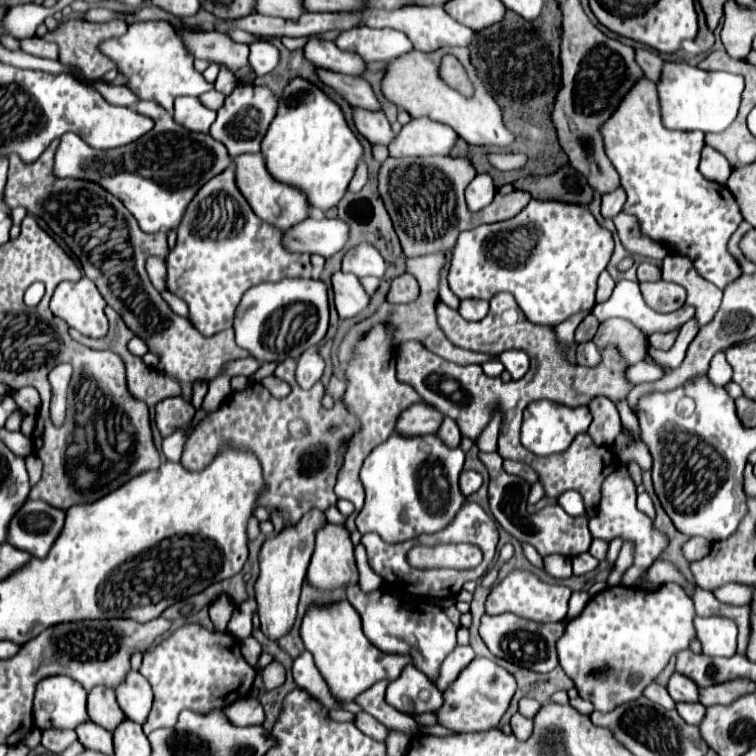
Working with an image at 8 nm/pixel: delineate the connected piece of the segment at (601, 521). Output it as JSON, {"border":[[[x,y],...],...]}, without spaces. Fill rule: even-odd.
{"border":[[[620,465],[612,475],[606,477],[606,481],[602,485],[602,505],[598,509],[598,515],[590,519],[590,533],[594,539],[602,539],[602,541],[612,541],[612,539],[620,537],[622,541],[634,543],[634,563],[626,571],[624,581],[622,581],[626,587],[632,587],[634,581],[642,573],[646,573],[646,569],[660,557],[660,553],[670,543],[670,537],[666,533],[658,531],[654,527],[654,521],[636,507],[636,485],[634,485],[626,465]]]}

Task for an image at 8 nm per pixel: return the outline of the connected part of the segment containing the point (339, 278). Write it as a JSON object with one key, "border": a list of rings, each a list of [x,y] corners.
{"border":[[[336,273],[332,277],[334,287],[334,303],[340,319],[352,319],[360,315],[370,305],[370,295],[362,287],[360,279],[348,273]]]}

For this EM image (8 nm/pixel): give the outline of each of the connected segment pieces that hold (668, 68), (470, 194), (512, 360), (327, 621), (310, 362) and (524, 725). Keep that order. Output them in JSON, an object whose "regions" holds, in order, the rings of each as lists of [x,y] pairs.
{"regions":[[[[666,63],[662,81],[658,83],[662,123],[676,131],[722,133],[738,115],[744,87],[744,78],[734,73],[702,71],[698,67],[690,67],[688,63]]],[[[482,173],[476,175],[474,181],[466,189],[466,205],[470,211],[482,211],[496,195],[496,187],[492,183],[492,177]]],[[[504,351],[504,353],[500,353],[500,357],[498,357],[502,363],[504,363],[504,367],[506,367],[506,371],[510,371],[510,375],[512,375],[512,379],[520,379],[520,377],[524,377],[526,375],[526,371],[530,369],[530,357],[524,353],[524,351]]],[[[348,601],[330,607],[310,607],[302,619],[300,635],[306,649],[314,655],[314,663],[338,703],[352,703],[360,693],[378,681],[394,681],[394,677],[400,677],[402,669],[410,663],[410,657],[378,651],[362,633],[362,619]]],[[[318,345],[306,349],[300,359],[298,359],[298,369],[296,369],[296,381],[302,385],[302,389],[310,389],[324,373],[324,359],[318,353]]],[[[514,713],[514,715],[512,715],[510,725],[512,725],[512,733],[514,733],[520,741],[526,741],[526,739],[530,737],[532,729],[534,729],[534,721],[528,719],[528,717],[522,717],[520,713]]]]}

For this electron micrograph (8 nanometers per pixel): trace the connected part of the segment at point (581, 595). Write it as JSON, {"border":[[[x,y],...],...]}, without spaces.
{"border":[[[584,591],[572,593],[572,597],[570,597],[570,609],[568,609],[568,617],[566,617],[566,619],[570,621],[570,619],[578,617],[578,615],[582,613],[582,609],[586,607],[588,599],[590,599],[590,595],[588,595],[588,593],[584,593]]]}

